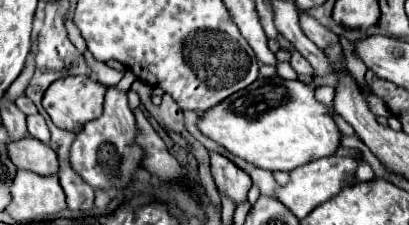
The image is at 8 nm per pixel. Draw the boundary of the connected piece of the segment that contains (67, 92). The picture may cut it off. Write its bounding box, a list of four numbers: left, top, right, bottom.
[42,76,108,132]

